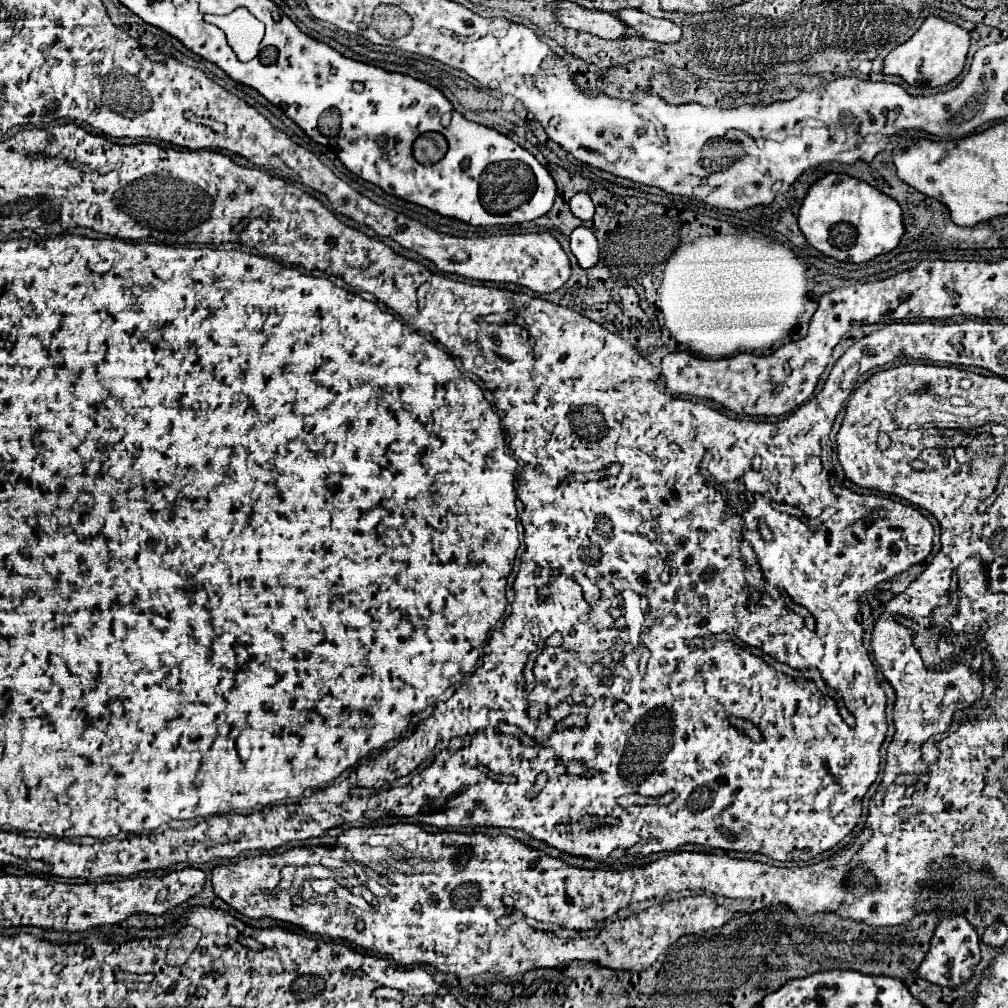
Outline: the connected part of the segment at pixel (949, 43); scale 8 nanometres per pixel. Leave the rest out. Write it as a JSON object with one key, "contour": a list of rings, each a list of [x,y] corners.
{"contour":[[[929,15],[921,27],[913,33],[911,39],[907,39],[905,43],[897,45],[887,57],[885,57],[885,65],[883,65],[883,73],[889,75],[897,75],[901,79],[905,79],[907,83],[931,83],[933,87],[937,85],[947,85],[951,83],[965,67],[965,57],[969,51],[969,31],[965,31],[963,27],[959,27],[957,23],[945,21],[941,17]]]}

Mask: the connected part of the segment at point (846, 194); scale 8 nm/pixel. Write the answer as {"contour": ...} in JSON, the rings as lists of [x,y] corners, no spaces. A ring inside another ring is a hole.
{"contour":[[[829,173],[815,181],[799,209],[799,229],[809,245],[839,261],[865,263],[899,245],[903,235],[903,211],[899,203],[865,181],[849,175]]]}

